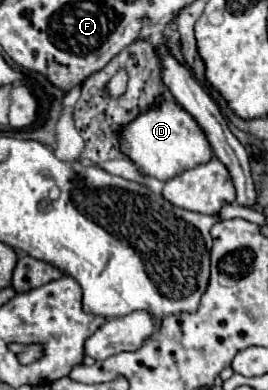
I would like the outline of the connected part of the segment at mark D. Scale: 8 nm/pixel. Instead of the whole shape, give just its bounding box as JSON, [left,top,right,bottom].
[122,100,212,180]

